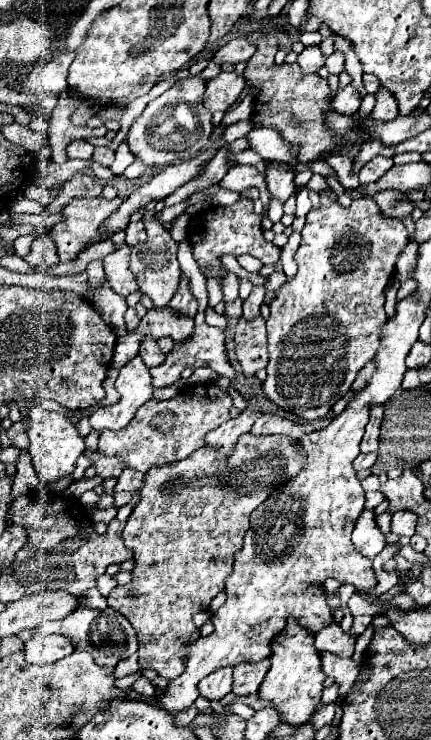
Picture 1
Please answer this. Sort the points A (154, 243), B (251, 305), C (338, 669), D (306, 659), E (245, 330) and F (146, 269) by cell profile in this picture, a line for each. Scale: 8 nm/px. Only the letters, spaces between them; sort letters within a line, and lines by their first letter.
A F
B
C
D
E

